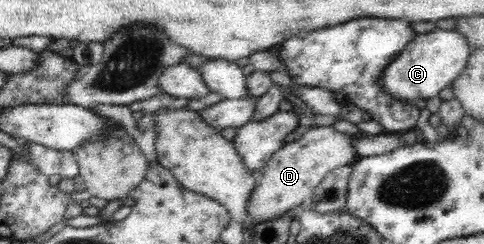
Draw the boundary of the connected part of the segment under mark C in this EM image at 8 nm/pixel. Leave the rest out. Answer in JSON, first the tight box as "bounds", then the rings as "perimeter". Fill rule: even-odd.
{"bounds":[383,28,468,102],"perimeter":[[[435,28],[427,33],[418,33],[384,71],[383,89],[394,98],[412,102],[436,97],[440,90],[450,87],[452,81],[460,77],[468,57],[467,39],[458,30]]]}

